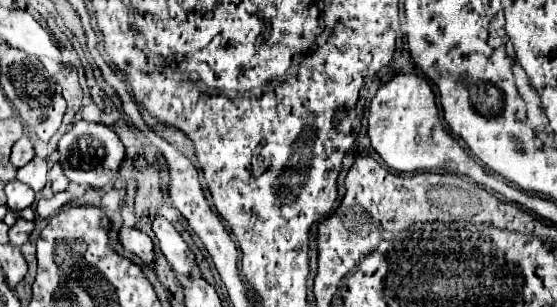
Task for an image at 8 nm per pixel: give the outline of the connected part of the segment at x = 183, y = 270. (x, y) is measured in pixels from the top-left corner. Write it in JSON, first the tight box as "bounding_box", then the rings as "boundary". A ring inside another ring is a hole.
{"bounding_box":[152,214,196,280],"boundary":[[[162,214],[154,216],[152,232],[156,234],[156,238],[160,242],[160,250],[166,256],[166,260],[170,262],[172,270],[176,272],[176,276],[186,280],[186,276],[196,266],[194,254],[188,248],[188,244],[182,240],[182,236],[176,232],[176,228]]]}

